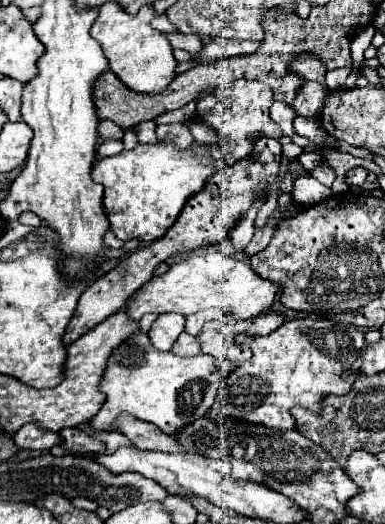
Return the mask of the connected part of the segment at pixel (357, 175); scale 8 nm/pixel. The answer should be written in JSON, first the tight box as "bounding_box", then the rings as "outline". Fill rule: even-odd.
{"bounding_box":[345,166,367,188],"outline":[[[363,166],[351,168],[351,170],[345,174],[345,182],[347,182],[347,186],[351,186],[351,188],[355,188],[355,186],[363,186],[365,178],[367,178],[367,170],[365,170]]]}

